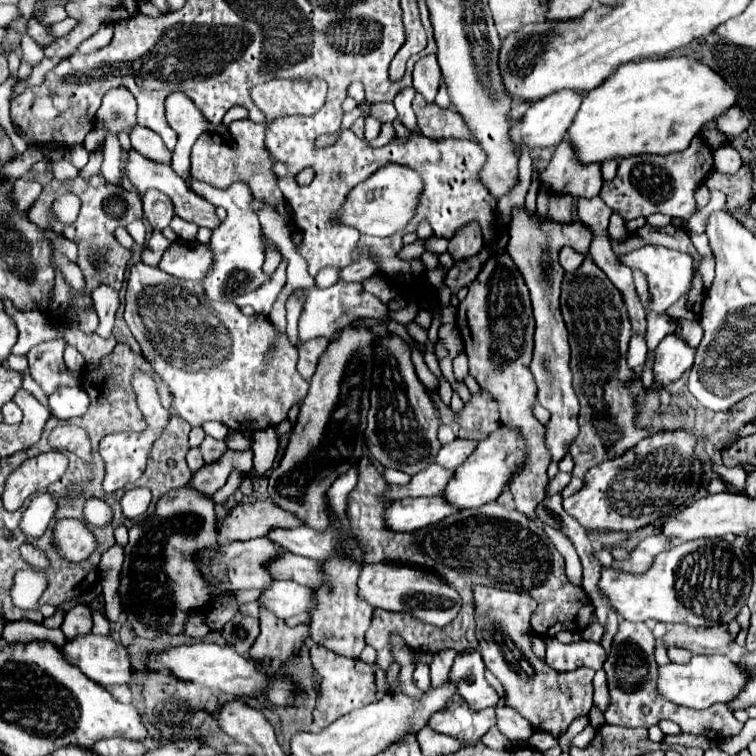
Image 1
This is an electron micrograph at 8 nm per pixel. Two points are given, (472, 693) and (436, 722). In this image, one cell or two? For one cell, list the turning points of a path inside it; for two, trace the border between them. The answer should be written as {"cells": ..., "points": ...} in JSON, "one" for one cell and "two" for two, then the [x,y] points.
{"cells":"two","points":[[456,694],[459,694],[467,702],[467,705],[472,710],[478,712],[491,707],[496,707]]}

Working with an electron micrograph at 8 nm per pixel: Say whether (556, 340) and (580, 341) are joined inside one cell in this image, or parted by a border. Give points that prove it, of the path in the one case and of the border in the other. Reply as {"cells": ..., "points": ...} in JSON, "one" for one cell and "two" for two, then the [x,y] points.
{"cells":"two","points":[[563,272],[563,282],[560,288],[560,310],[568,329],[573,387],[580,403],[578,421]]}

